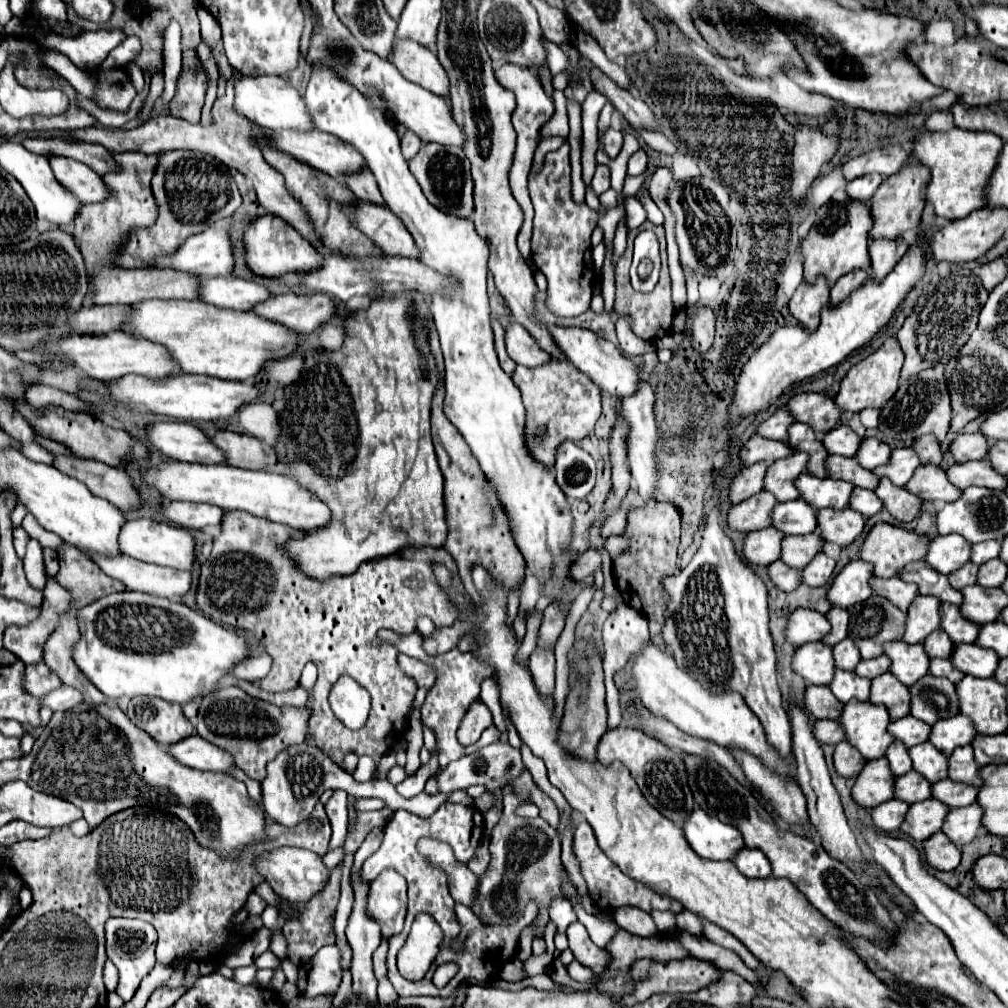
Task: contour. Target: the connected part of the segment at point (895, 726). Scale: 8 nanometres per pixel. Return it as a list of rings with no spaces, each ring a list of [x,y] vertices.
[[[905,716],[905,718],[889,724],[889,734],[895,740],[901,740],[907,748],[925,742],[929,738],[929,730],[931,730],[929,724],[913,718],[913,716]]]

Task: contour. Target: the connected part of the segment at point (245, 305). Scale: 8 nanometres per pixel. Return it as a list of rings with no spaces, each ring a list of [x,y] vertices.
[[[203,278],[201,300],[219,308],[231,310],[253,310],[259,302],[269,300],[273,294],[251,280],[225,280],[225,278]]]

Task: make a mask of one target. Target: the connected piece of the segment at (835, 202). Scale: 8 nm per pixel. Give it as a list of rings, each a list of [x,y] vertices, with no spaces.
[[[845,190],[833,194],[833,198],[817,210],[815,224],[807,238],[801,242],[801,252],[805,256],[805,282],[815,282],[817,276],[825,276],[829,284],[837,282],[843,274],[855,268],[871,268],[869,258],[869,230],[873,226],[873,214],[867,202],[859,202],[847,196]]]

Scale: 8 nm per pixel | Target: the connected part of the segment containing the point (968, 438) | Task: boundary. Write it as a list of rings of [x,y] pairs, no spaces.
[[[959,434],[951,446],[949,452],[953,454],[955,462],[963,464],[969,460],[983,460],[985,458],[985,450],[989,450],[989,444],[985,438],[981,438],[981,434]]]

